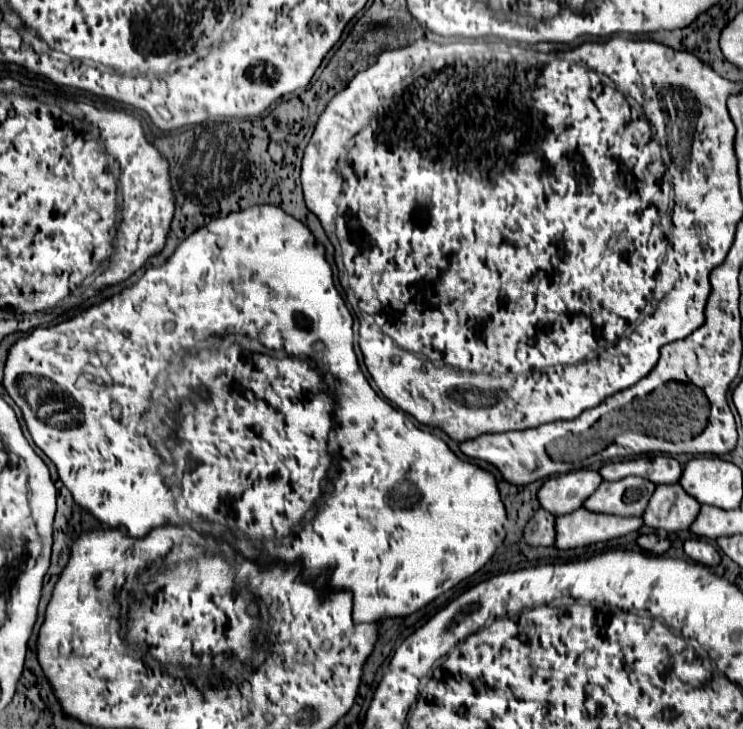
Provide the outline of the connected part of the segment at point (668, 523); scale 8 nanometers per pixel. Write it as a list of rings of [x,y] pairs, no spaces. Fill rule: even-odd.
[[[679,483],[657,485],[643,513],[643,521],[645,525],[653,529],[663,529],[667,533],[683,531],[693,525],[699,511],[701,503],[695,501],[695,497],[689,497],[689,493],[685,493]]]

